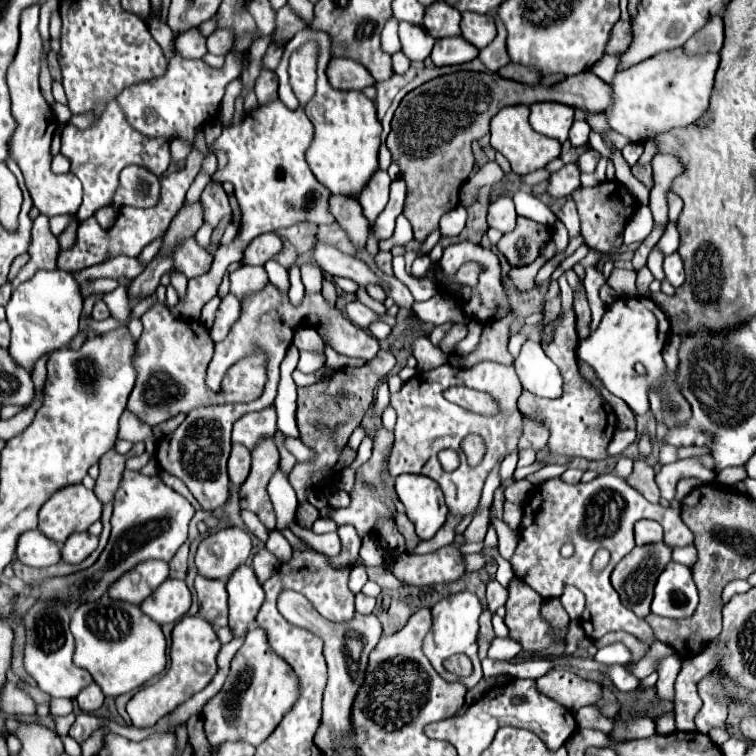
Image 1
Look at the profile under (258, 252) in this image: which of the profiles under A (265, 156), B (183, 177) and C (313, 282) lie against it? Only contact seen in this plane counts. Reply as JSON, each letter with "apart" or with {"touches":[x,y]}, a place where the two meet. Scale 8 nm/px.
{"A":{"touches":[253,239]},"B":"apart","C":"apart"}

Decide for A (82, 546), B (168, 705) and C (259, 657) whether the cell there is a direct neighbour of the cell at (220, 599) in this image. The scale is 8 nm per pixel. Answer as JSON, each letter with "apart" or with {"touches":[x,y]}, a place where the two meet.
{"A":"apart","B":{"touches":[206,621]},"C":"apart"}

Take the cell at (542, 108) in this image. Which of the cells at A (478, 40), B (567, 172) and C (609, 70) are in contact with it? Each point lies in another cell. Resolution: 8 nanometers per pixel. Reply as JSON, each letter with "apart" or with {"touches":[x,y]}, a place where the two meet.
{"A":"apart","B":"apart","C":"apart"}

